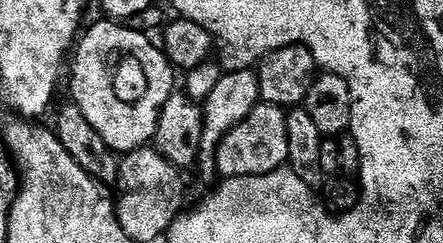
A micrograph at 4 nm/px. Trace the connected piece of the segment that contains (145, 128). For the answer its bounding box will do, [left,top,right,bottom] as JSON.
[70,18,174,154]

